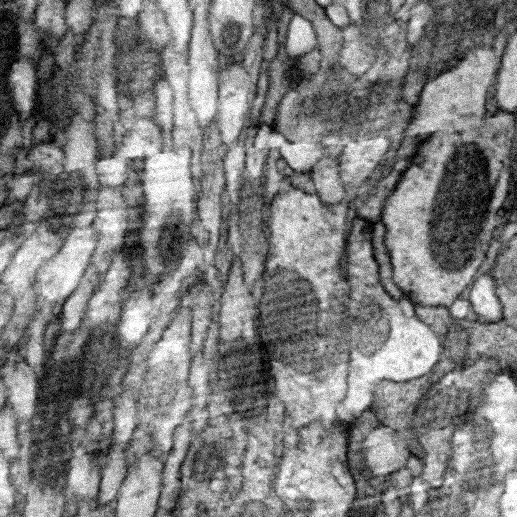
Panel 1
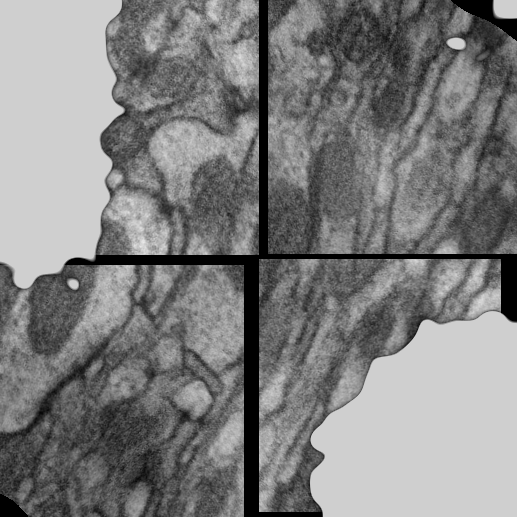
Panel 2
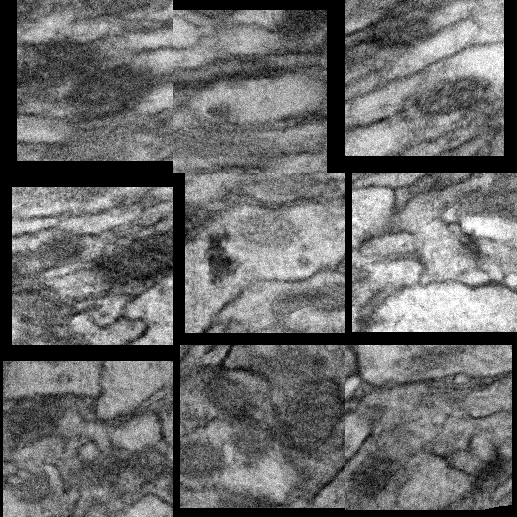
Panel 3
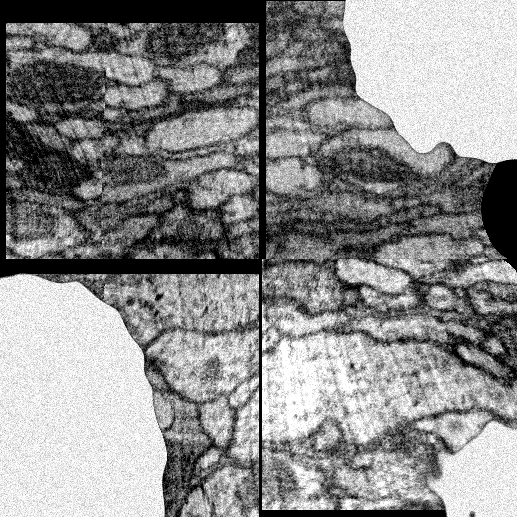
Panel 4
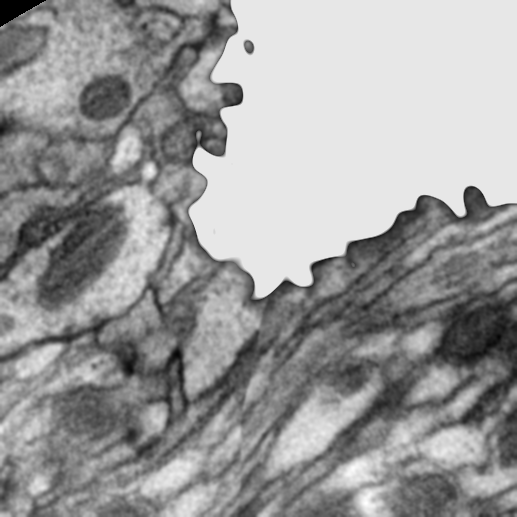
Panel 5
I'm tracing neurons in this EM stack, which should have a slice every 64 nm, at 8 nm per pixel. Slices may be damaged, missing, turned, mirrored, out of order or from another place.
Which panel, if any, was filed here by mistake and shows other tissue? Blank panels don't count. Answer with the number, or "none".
none

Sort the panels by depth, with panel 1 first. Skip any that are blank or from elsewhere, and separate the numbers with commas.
1, 2, 5, 3, 4

